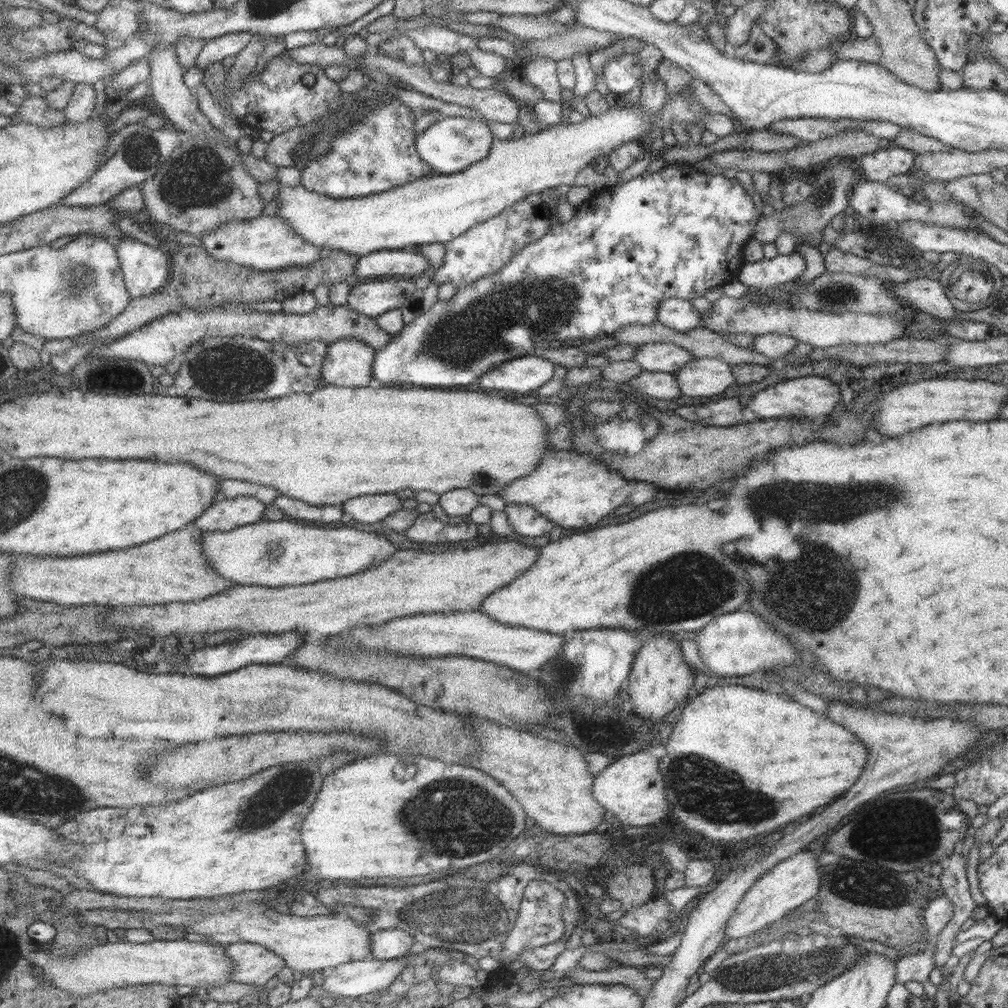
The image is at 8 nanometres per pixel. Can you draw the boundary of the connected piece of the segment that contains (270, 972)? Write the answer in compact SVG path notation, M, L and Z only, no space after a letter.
M239 942L226 946L226 950L235 964L233 982L269 987L275 982L277 974L287 968L287 962L281 956L261 944Z

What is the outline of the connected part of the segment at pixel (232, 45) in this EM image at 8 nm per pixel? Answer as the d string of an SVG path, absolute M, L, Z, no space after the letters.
M239 32L208 40L197 56L197 67L205 70L210 64L220 63L227 56L238 55L253 38L251 32Z

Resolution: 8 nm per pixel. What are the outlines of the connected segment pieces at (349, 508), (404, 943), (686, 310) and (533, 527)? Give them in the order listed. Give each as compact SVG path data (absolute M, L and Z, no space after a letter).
M377 493L375 495L359 495L358 498L346 502L342 507L346 516L351 519L365 524L375 524L384 521L387 516L401 510L401 504L402 501L399 500L395 493Z
M383 930L375 932L371 936L371 944L373 944L373 953L371 957L375 960L395 960L408 954L413 944L411 934L407 934L405 930Z
M666 298L656 306L656 321L677 332L703 326L700 314L693 305L678 298Z
M505 503L503 512L514 533L521 536L533 536L533 538L543 536L555 525L546 516L541 516L531 506L525 504Z

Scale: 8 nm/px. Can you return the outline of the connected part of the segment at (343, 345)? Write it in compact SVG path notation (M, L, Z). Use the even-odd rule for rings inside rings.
M340 340L329 345L322 373L327 385L372 386L377 350L358 340Z

